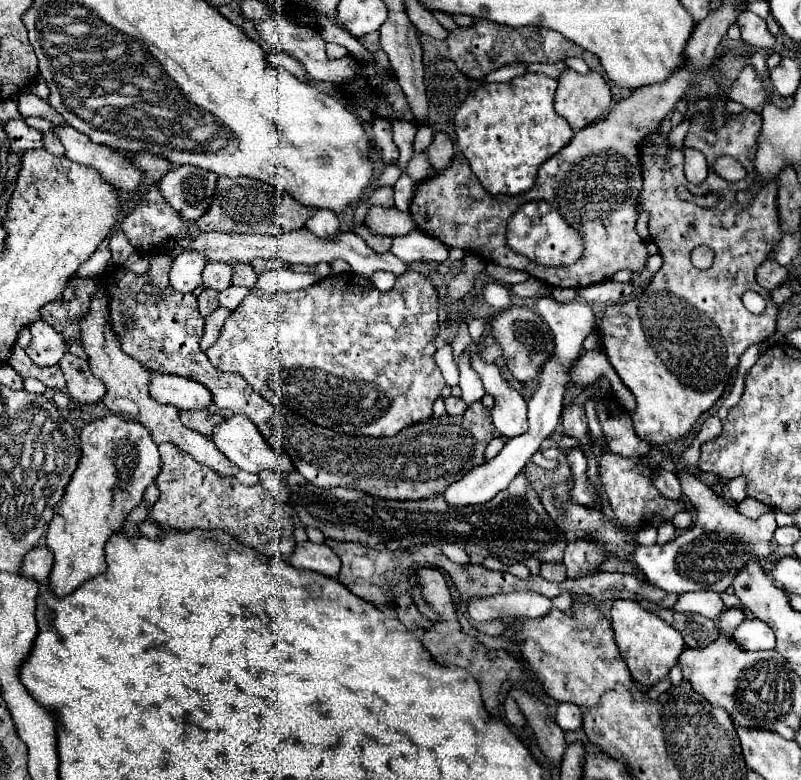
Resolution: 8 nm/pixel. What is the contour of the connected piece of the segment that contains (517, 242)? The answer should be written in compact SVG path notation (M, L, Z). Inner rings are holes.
M531 201L517 209L517 213L507 223L505 233L507 245L531 261L545 267L567 267L573 265L583 253L583 237L577 229L565 223L563 215L547 201Z

